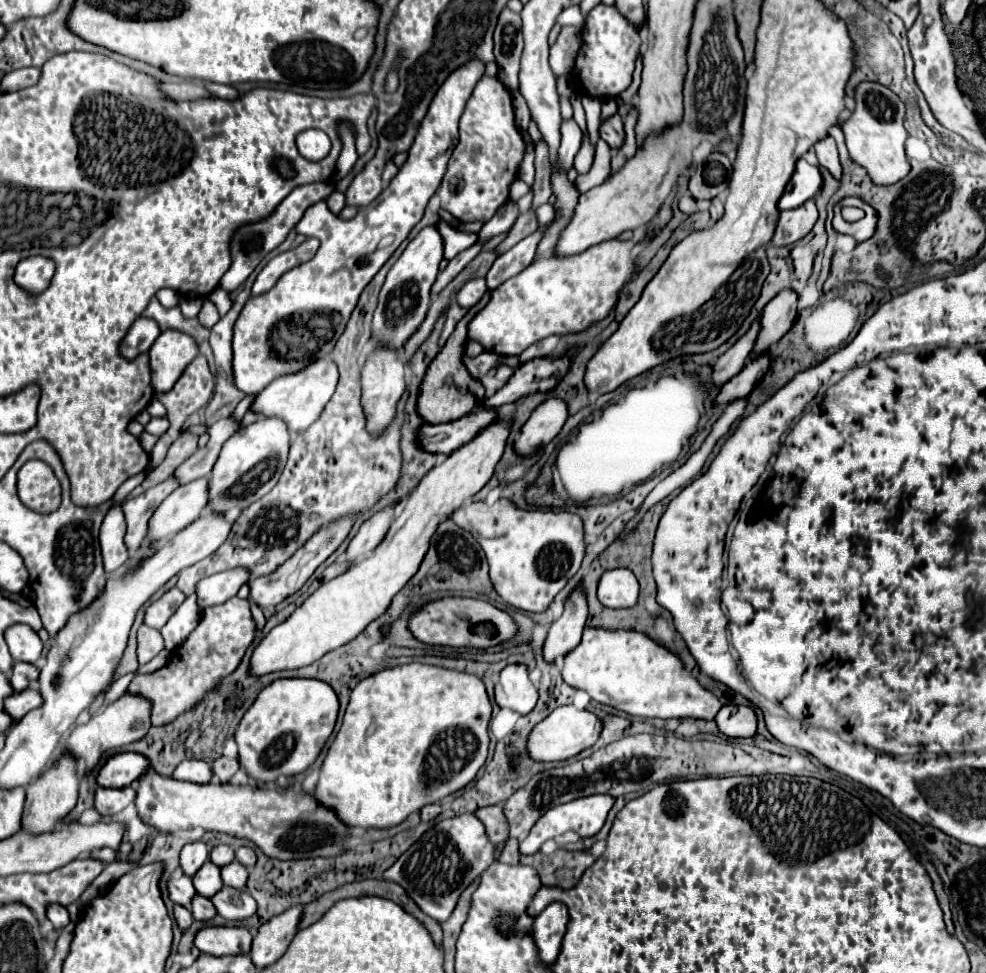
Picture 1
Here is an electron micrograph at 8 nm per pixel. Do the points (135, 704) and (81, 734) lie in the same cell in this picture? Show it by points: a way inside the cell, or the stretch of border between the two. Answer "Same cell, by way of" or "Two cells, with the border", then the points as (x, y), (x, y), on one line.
Same cell, by way of (111, 730)

